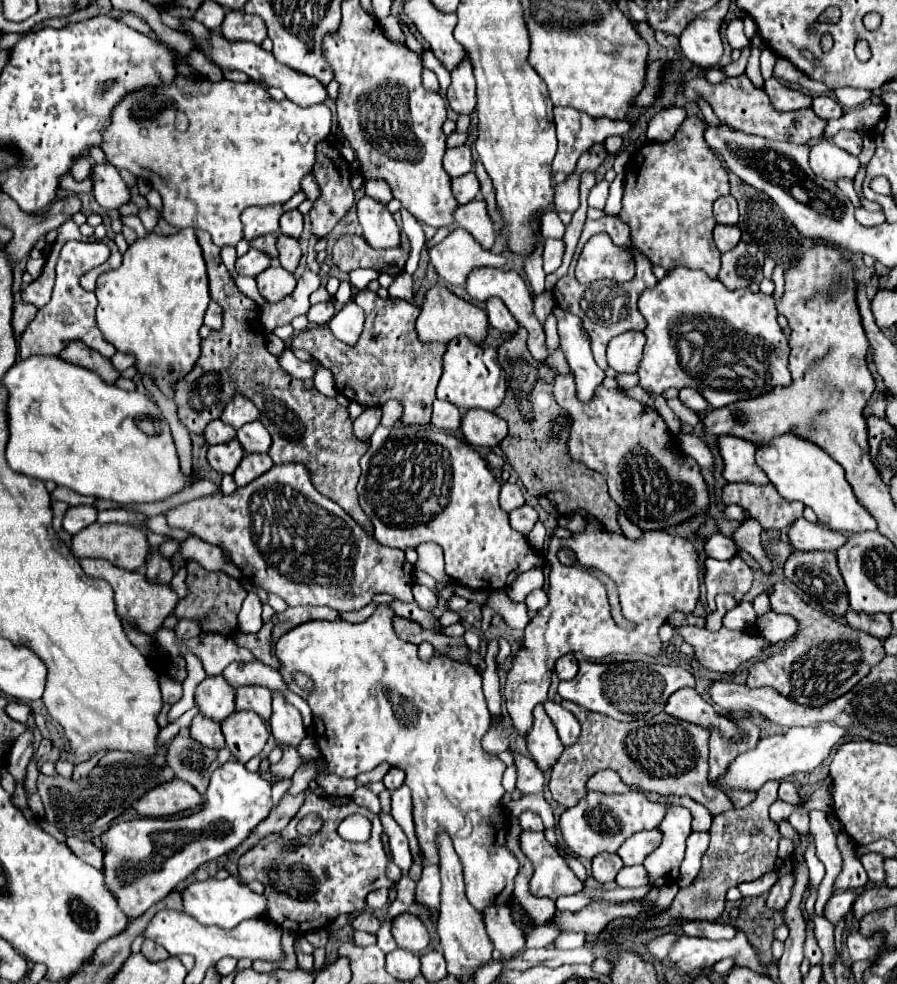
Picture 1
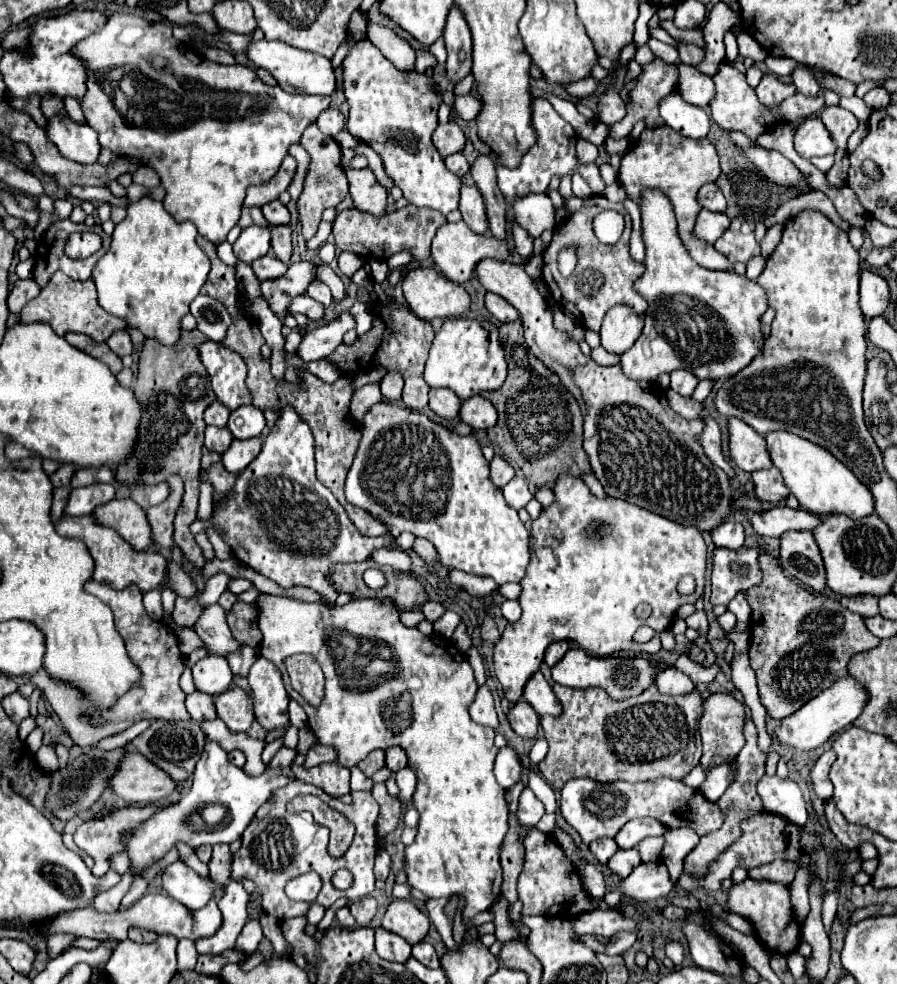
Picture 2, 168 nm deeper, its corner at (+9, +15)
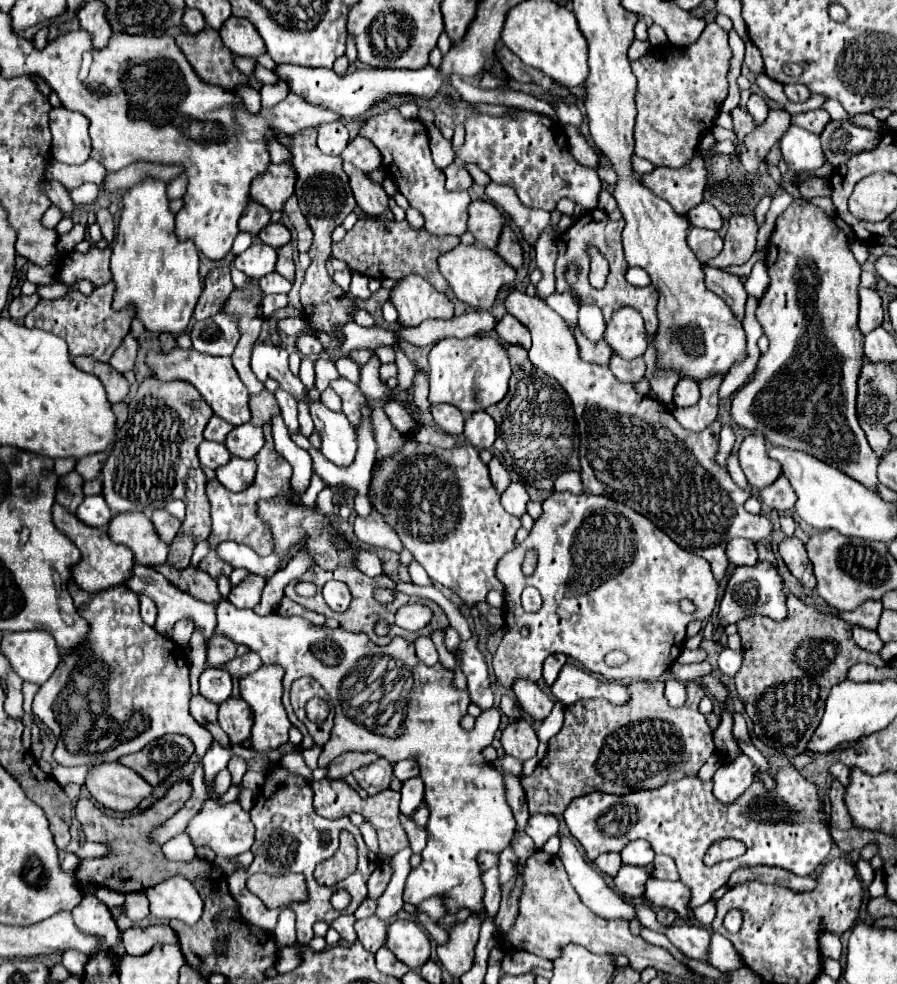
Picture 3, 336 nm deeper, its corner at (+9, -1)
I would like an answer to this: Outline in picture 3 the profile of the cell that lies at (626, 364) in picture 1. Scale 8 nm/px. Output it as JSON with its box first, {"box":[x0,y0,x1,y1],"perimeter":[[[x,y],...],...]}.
{"box":[604,308,648,360],"perimeter":[[[622,308],[606,324],[604,340],[612,352],[624,360],[644,356],[648,348],[648,334],[644,330],[642,316],[632,308]]]}

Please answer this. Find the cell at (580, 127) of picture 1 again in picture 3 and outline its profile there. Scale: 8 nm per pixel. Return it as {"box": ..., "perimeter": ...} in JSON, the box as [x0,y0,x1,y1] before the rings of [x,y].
{"box":[456,110,602,210],"perimeter":[[[520,110],[512,116],[506,118],[492,118],[484,114],[474,114],[472,118],[466,120],[466,142],[464,146],[456,152],[456,156],[462,162],[472,162],[478,168],[482,168],[492,182],[496,184],[506,184],[514,188],[518,194],[520,202],[524,202],[528,208],[542,208],[542,210],[554,210],[560,198],[570,198],[576,204],[582,204],[586,210],[592,210],[598,206],[598,194],[602,190],[602,180],[598,176],[596,168],[582,166],[568,150],[568,140],[564,128],[550,120],[548,116],[536,114],[536,112],[526,112]]]}

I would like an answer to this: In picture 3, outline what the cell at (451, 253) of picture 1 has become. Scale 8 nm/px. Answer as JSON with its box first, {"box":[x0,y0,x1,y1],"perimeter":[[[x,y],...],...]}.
{"box":[438,244,516,310],"perimeter":[[[458,244],[456,248],[444,252],[438,258],[438,264],[440,264],[442,276],[446,278],[448,286],[456,294],[456,298],[478,310],[490,310],[498,290],[516,278],[516,270],[510,264],[506,264],[494,250],[484,248],[480,244],[478,246],[476,244],[470,244],[470,246]]]}

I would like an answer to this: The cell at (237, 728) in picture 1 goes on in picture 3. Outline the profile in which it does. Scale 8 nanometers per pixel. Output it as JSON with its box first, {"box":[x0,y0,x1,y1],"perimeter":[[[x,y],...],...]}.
{"box":[218,698,252,744],"perimeter":[[[228,698],[220,704],[218,710],[218,724],[228,734],[232,744],[242,744],[250,738],[252,728],[252,708],[240,698]]]}

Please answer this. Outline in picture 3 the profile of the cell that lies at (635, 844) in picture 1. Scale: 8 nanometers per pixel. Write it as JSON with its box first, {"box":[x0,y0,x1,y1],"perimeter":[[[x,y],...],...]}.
{"box":[620,840,656,866],"perimeter":[[[644,840],[630,842],[620,854],[624,864],[634,864],[634,866],[648,866],[656,856],[656,852],[652,852],[652,846]]]}

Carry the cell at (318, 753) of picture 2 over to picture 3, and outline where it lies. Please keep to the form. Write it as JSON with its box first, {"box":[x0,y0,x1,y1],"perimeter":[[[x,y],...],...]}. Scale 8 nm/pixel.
{"box":[326,752,378,778],"perimeter":[[[346,752],[342,756],[338,756],[334,762],[328,764],[328,776],[326,778],[346,778],[348,774],[352,774],[354,770],[372,764],[374,760],[378,760],[376,754],[360,754],[360,752]]]}

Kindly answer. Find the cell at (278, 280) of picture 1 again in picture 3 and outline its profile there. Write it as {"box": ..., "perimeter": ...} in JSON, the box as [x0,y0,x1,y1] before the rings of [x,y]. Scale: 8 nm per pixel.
{"box":[260,272,292,294],"perimeter":[[[272,272],[264,278],[260,278],[260,290],[264,294],[288,294],[290,288],[292,288],[292,284],[286,278],[282,278],[278,272]]]}

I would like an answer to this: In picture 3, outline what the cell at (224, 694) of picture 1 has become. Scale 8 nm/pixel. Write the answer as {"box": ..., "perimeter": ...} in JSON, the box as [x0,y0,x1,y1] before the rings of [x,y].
{"box":[200,668,232,704],"perimeter":[[[206,668],[200,674],[200,694],[206,700],[222,704],[224,700],[230,698],[230,692],[232,692],[232,678],[228,676],[228,672],[218,668]]]}

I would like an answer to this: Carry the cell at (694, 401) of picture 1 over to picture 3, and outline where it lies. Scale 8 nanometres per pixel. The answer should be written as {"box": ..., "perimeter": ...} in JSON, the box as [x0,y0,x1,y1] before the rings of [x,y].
{"box":[674,378,700,408],"perimeter":[[[682,378],[676,384],[676,390],[674,390],[674,406],[678,406],[678,408],[690,408],[690,406],[694,406],[698,402],[698,396],[700,396],[698,384],[694,380]]]}

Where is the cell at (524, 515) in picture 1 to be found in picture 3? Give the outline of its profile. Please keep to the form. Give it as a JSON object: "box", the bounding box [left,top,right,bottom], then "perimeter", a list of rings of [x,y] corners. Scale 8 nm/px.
{"box":[502,482,528,516],"perimeter":[[[512,482],[506,492],[502,494],[502,506],[508,514],[512,516],[522,516],[526,514],[526,504],[528,504],[528,492],[522,484]]]}

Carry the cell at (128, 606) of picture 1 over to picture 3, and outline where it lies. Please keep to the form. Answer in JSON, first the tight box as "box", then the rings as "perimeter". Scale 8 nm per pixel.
{"box":[52,504,134,592],"perimeter":[[[54,504],[52,510],[52,518],[54,518],[54,526],[64,532],[82,552],[82,560],[78,566],[74,566],[72,574],[74,574],[74,582],[86,590],[86,592],[102,592],[114,586],[122,586],[126,584],[126,580],[132,576],[132,568],[134,568],[134,560],[132,560],[132,552],[126,546],[114,544],[108,538],[108,532],[104,528],[90,528],[86,524],[82,524],[74,514],[66,512],[60,504]]]}

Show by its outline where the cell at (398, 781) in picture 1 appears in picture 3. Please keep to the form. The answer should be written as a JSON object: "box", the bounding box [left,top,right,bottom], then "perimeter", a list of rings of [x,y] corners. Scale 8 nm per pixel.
{"box":[394,760,420,782],"perimeter":[[[400,760],[400,762],[394,764],[394,776],[396,776],[400,782],[418,776],[418,772],[420,772],[420,770],[418,770],[418,766],[416,766],[414,760]]]}

